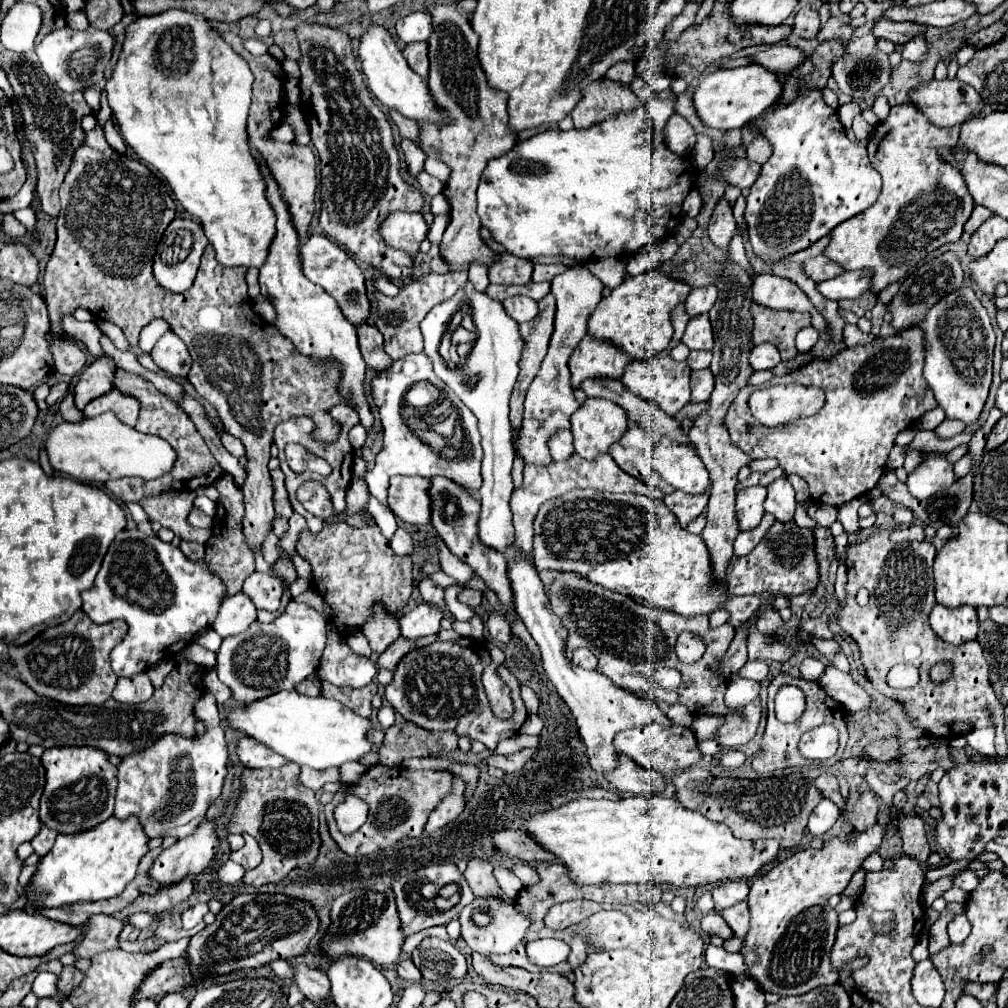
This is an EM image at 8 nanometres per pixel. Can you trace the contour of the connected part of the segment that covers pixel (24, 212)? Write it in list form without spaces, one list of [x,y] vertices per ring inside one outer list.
[[[30,207],[16,210],[13,212],[13,214],[15,218],[25,226],[26,230],[31,234],[32,237],[37,235],[35,228],[36,216]]]

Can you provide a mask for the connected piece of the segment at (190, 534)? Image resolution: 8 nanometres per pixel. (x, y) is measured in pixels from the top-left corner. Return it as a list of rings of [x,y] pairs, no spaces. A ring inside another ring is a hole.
[[[164,492],[156,498],[148,498],[144,504],[140,504],[146,514],[160,522],[162,526],[170,528],[176,536],[180,536],[182,540],[194,540],[198,544],[206,544],[210,538],[210,530],[200,530],[200,528],[192,528],[186,522],[186,516],[192,508],[192,502],[196,498],[196,492]]]

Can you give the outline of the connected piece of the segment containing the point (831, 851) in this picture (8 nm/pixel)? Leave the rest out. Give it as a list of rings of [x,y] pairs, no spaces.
[[[880,822],[872,824],[868,830],[862,830],[862,832],[852,830],[844,838],[834,836],[820,850],[806,848],[806,850],[798,850],[790,854],[786,860],[778,862],[772,870],[768,870],[764,876],[760,876],[752,884],[750,894],[748,894],[752,922],[744,938],[742,954],[744,954],[746,964],[750,966],[750,974],[756,978],[756,982],[760,984],[764,992],[774,992],[780,996],[800,996],[822,984],[836,984],[840,980],[828,962],[828,954],[830,954],[830,948],[834,944],[836,930],[838,930],[838,916],[828,914],[830,910],[828,898],[832,894],[840,894],[846,888],[852,874],[860,870],[864,860],[882,846],[884,838],[886,838],[886,826]]]

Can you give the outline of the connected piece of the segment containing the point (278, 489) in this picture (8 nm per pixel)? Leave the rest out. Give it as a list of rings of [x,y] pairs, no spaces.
[[[274,470],[272,480],[274,480],[274,510],[276,510],[276,518],[290,518],[294,514],[294,510],[292,510],[292,506],[288,502],[288,492],[284,488],[284,472]]]

